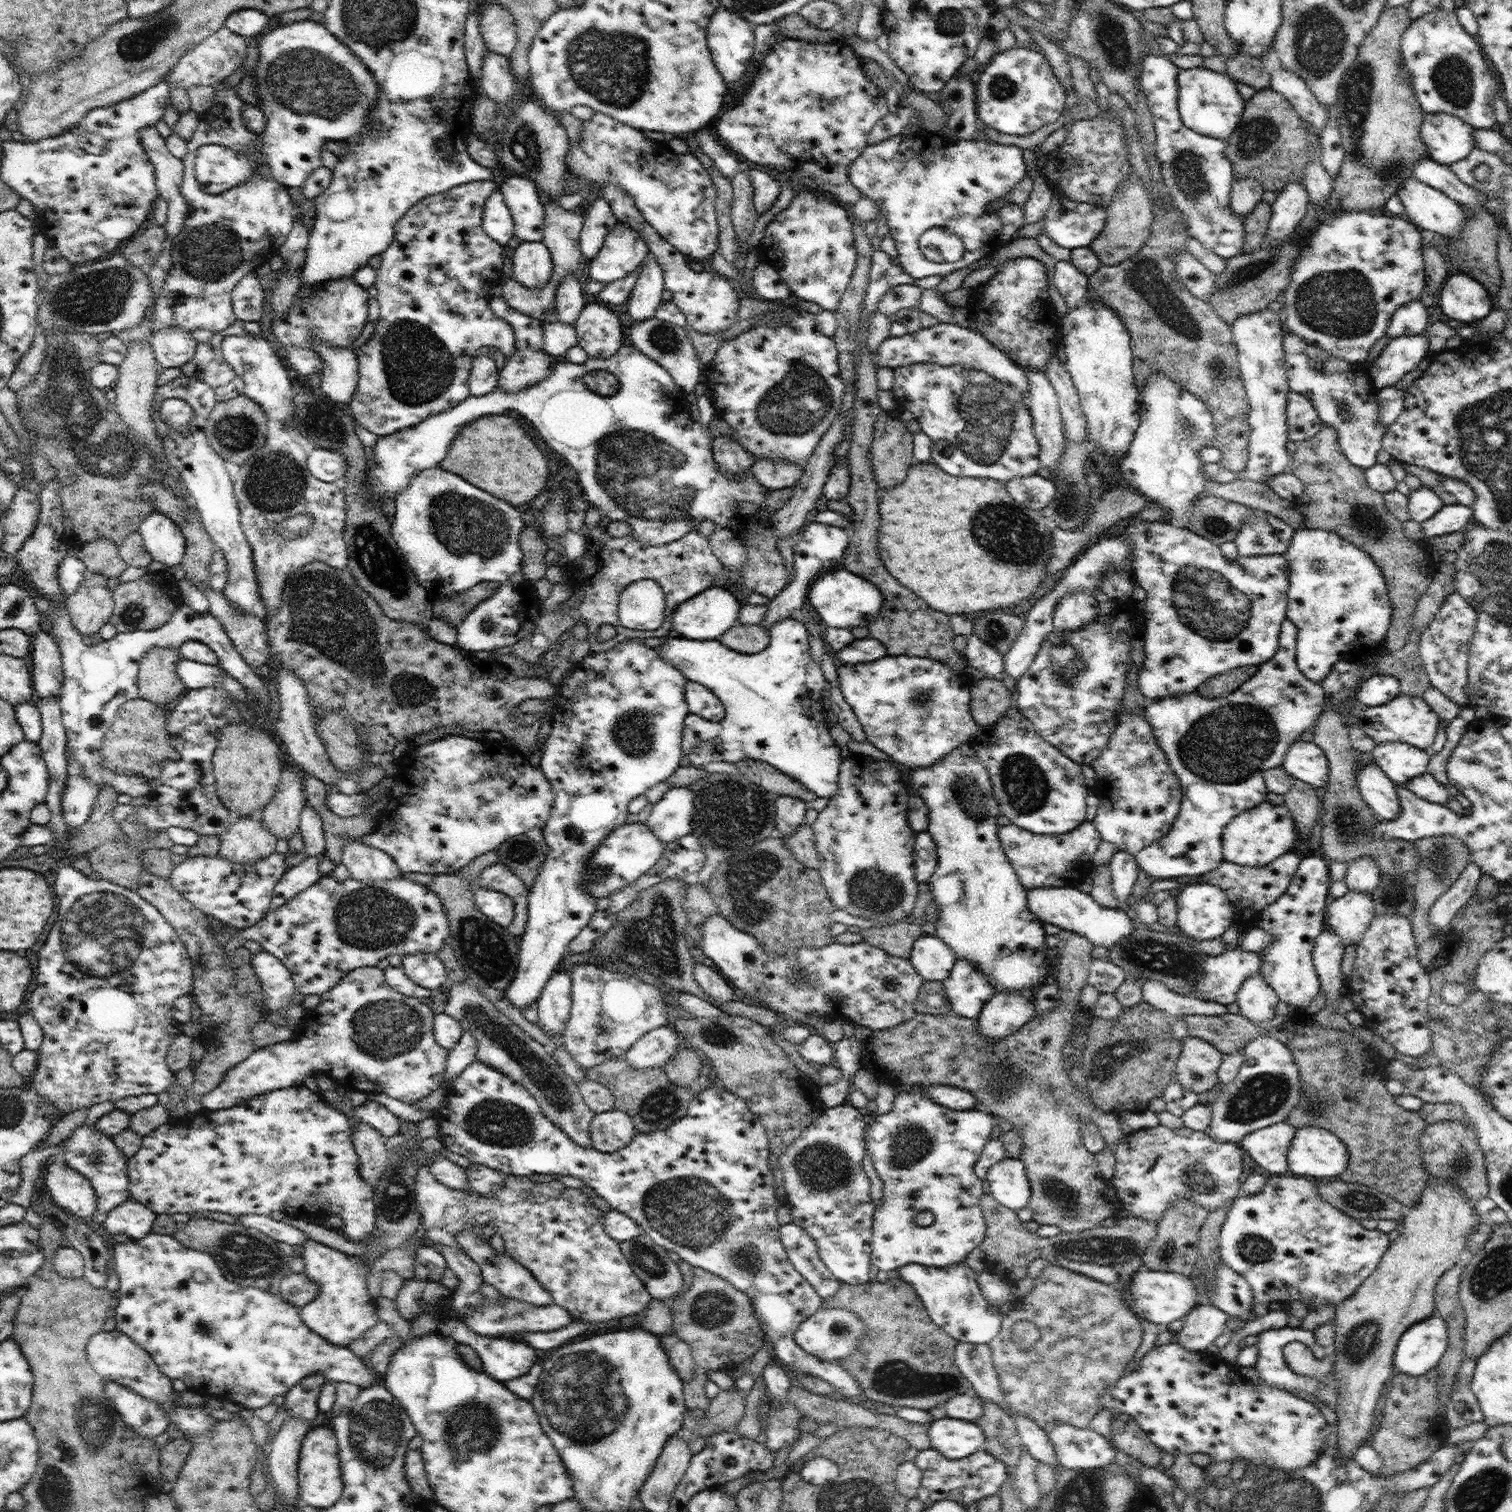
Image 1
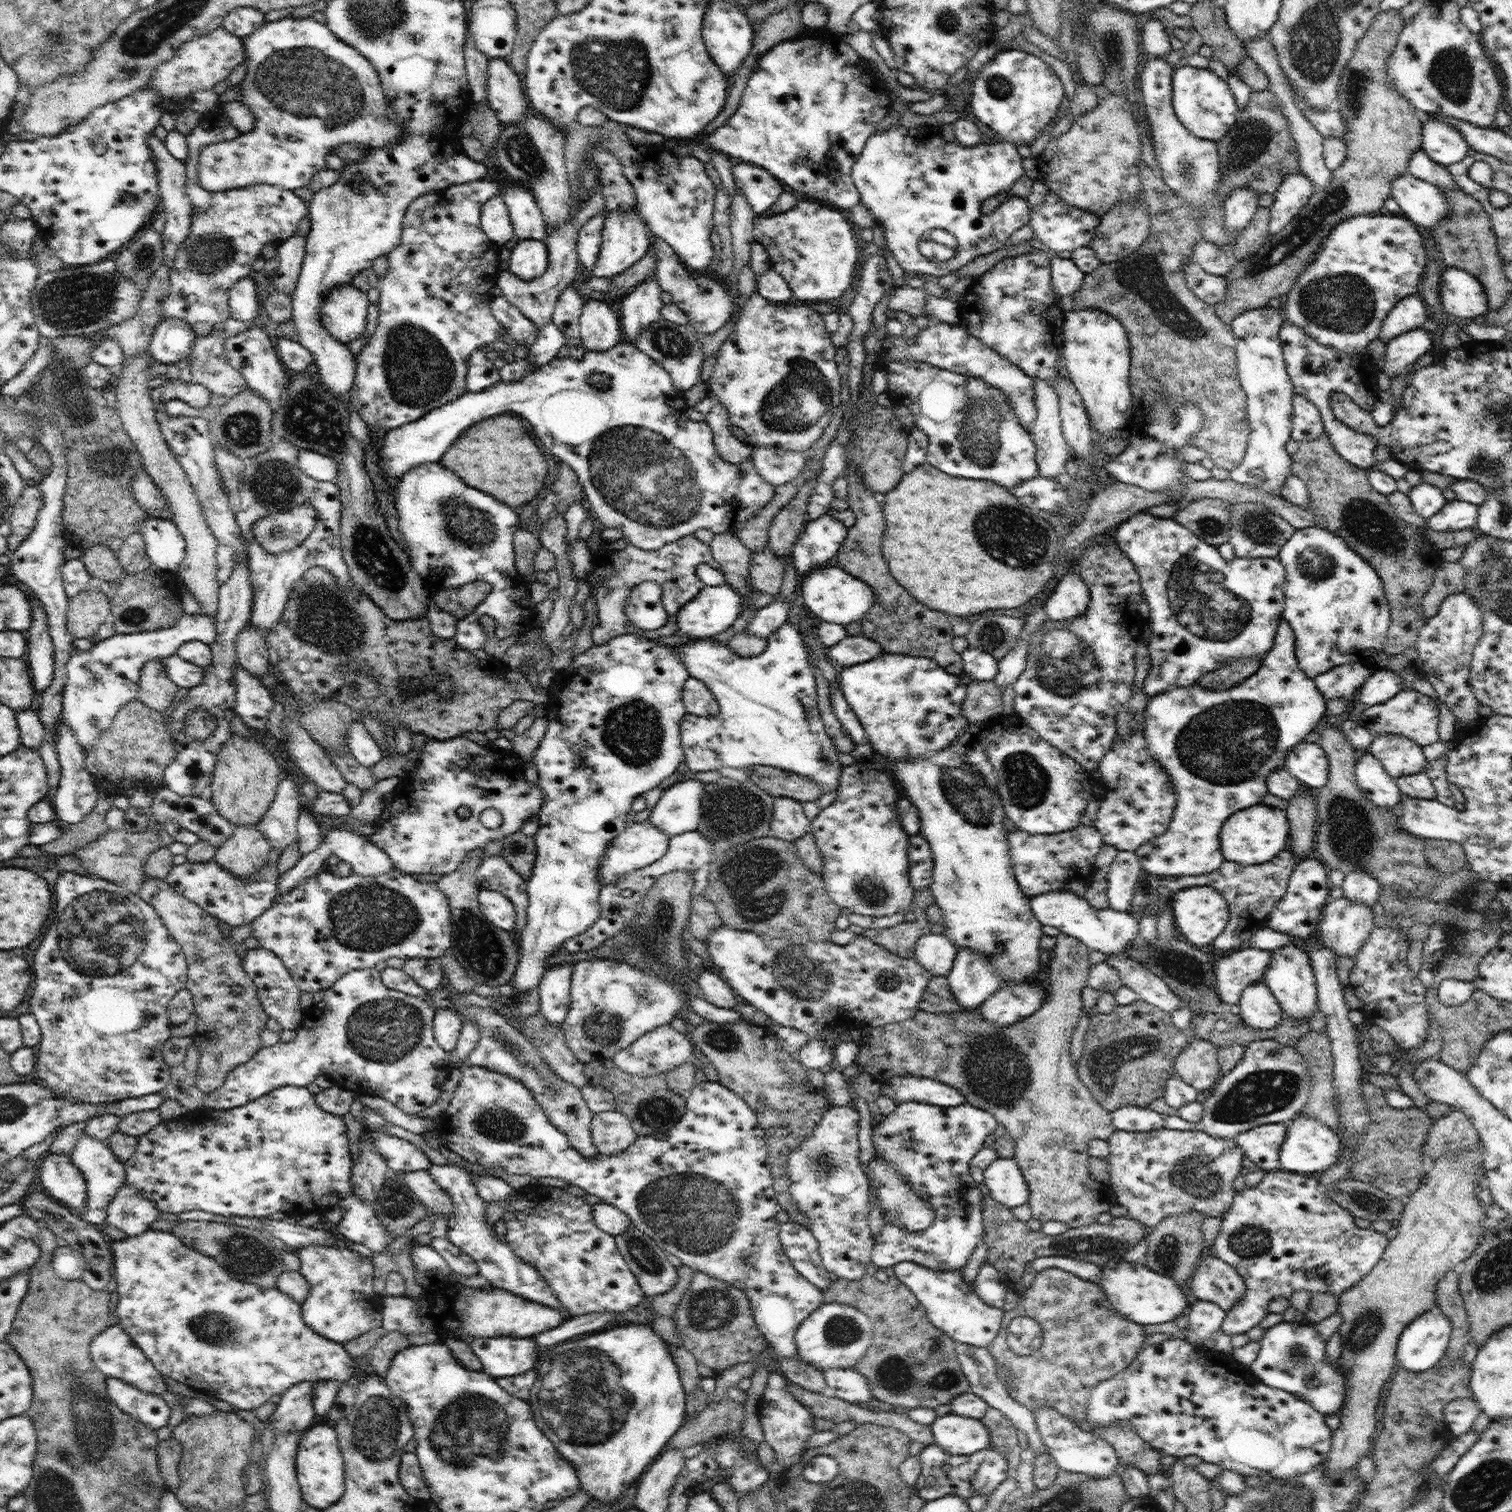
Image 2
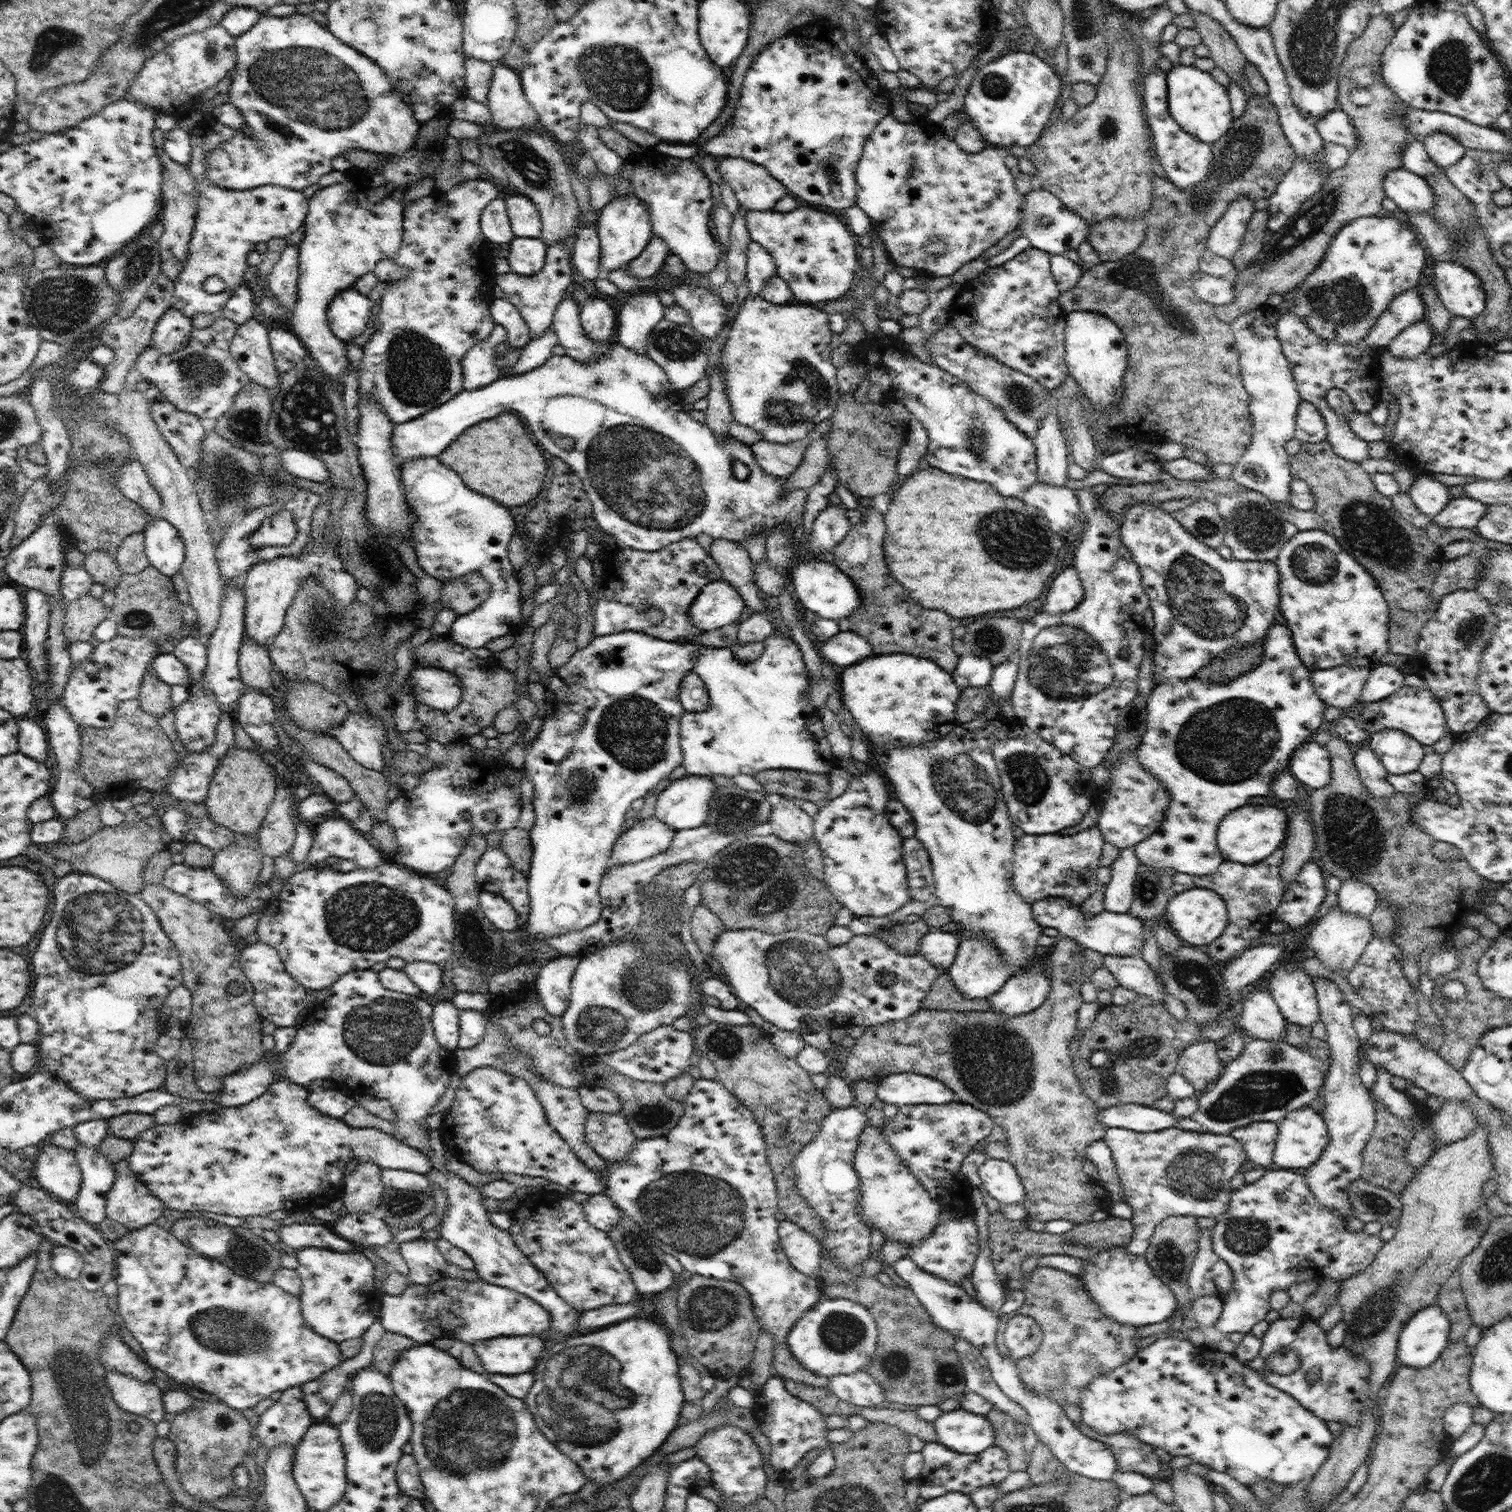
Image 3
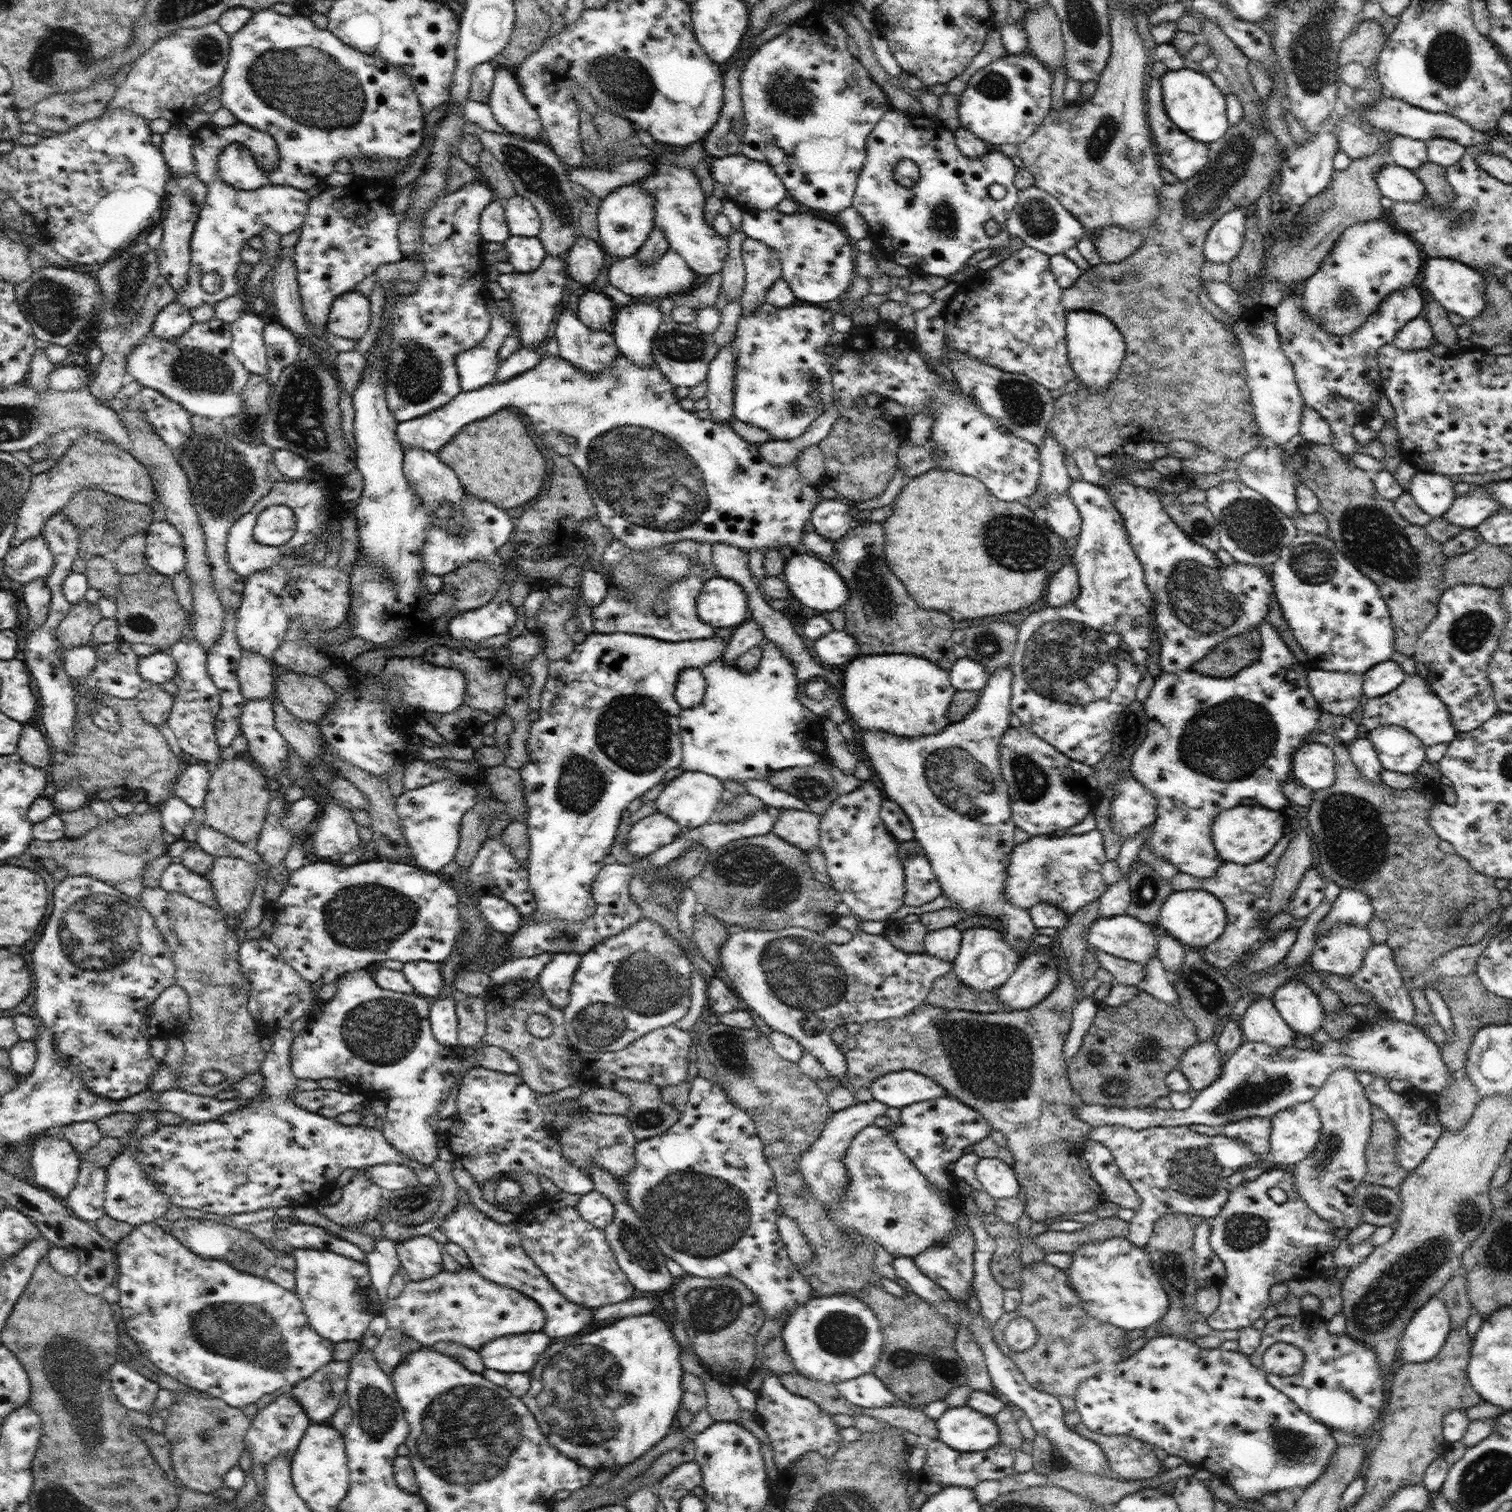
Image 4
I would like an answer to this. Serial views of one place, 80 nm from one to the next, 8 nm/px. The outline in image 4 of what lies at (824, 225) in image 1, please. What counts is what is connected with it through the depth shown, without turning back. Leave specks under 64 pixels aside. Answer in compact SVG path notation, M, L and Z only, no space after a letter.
M777 209L745 210L741 229L748 238L761 240L779 253L782 279L788 282L798 303L821 306L838 299L854 281L854 240L833 218L819 216L808 210L796 214L782 214Z

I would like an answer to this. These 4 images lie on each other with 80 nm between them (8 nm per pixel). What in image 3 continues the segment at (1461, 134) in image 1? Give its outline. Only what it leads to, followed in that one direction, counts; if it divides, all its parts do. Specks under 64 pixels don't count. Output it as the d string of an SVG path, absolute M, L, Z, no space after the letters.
M1444 132L1432 133L1430 136L1422 138L1422 142L1430 160L1442 170L1459 162L1466 151L1463 145Z

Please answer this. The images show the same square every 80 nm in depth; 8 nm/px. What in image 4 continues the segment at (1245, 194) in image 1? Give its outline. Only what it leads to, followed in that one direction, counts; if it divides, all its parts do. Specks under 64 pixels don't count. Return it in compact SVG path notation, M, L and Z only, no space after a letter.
M1236 208L1220 217L1209 230L1204 243L1205 262L1229 264L1240 252L1245 239L1247 208Z

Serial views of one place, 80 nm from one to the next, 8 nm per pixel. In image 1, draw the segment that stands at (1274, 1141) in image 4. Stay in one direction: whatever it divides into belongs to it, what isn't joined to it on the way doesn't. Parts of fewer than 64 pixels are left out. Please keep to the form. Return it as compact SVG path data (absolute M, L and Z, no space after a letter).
M1298 1128L1286 1155L1289 1174L1315 1179L1338 1177L1348 1167L1346 1148L1344 1142L1328 1130Z

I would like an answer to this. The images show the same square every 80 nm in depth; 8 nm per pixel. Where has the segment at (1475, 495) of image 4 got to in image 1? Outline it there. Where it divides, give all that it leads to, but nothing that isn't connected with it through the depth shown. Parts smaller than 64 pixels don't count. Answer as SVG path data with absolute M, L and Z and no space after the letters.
M1463 504L1443 506L1430 520L1421 523L1427 544L1433 537L1465 530L1474 522L1472 507Z

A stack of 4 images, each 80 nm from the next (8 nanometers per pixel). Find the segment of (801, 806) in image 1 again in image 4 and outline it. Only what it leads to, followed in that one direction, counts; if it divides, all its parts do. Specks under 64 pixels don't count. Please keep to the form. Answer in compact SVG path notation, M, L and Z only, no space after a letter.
M780 809L772 831L782 840L809 852L819 846L820 819L812 811Z

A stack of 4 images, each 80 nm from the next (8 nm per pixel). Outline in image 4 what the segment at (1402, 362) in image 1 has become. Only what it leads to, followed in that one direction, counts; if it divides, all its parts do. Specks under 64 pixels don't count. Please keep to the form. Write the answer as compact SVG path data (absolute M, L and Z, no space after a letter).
M1418 316L1398 331L1392 343L1402 350L1429 348L1435 344L1432 327L1427 319Z

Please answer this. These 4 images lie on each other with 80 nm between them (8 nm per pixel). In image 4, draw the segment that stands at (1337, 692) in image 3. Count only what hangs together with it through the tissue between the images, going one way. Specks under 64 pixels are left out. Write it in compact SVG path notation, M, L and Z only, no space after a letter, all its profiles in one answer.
M1316 669L1307 676L1311 693L1325 705L1325 709L1336 715L1350 715L1365 699L1363 676L1358 674Z

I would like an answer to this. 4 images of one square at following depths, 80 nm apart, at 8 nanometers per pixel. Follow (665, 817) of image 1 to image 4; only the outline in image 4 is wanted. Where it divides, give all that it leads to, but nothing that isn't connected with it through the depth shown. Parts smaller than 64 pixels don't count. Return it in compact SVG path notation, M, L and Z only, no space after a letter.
M684 771L666 783L665 789L655 800L655 805L658 811L671 816L682 828L695 829L716 819L715 810L724 790L723 782L715 776L710 776L705 772Z

